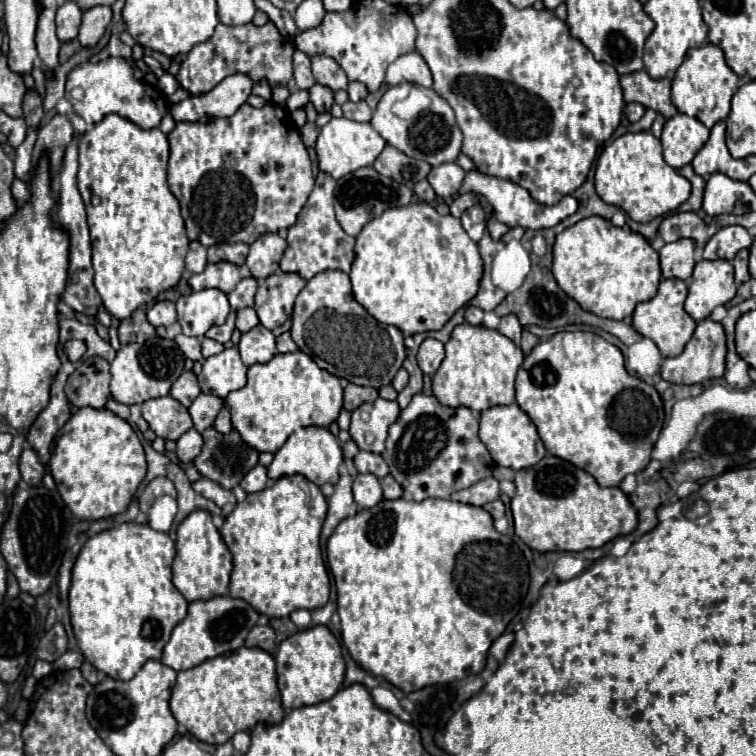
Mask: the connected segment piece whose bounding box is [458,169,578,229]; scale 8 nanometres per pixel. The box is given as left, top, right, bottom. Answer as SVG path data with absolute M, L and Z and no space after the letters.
M472 169L472 171L466 173L466 179L464 179L464 183L462 183L462 187L460 187L458 193L468 193L468 191L484 195L484 197L488 199L488 203L494 207L496 219L502 221L502 223L508 225L508 227L516 227L516 225L520 225L520 227L524 227L524 229L546 229L546 227L554 227L554 225L558 225L562 219L570 217L570 215L578 209L578 201L576 201L572 195L566 195L564 199L560 199L560 201L558 201L556 205L552 205L552 207L546 207L546 205L536 203L524 187L520 187L520 185L512 183L512 181L506 181L506 179L498 179L498 177L492 177L492 175L484 175L484 173L480 173L478 169Z

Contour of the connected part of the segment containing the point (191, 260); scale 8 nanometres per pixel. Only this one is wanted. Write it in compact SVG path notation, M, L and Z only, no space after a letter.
M200 241L190 243L190 251L186 255L186 269L190 273L200 273L206 267L206 247Z

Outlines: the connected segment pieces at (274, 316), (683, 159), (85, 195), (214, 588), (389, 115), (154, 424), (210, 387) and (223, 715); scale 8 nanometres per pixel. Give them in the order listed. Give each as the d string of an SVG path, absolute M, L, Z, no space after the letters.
M276 271L274 275L258 281L254 309L264 327L280 327L292 313L294 299L304 289L306 281L296 273Z
M676 113L674 117L666 119L662 129L660 141L664 149L664 161L674 169L692 163L694 155L708 141L708 135L710 129L696 117Z
M106 115L78 139L78 163L78 189L88 211L92 239L94 285L106 311L116 319L126 319L138 307L154 303L158 293L174 287L184 271L184 255L190 241L178 199L168 189L168 139L158 127L142 129L120 115Z
M204 509L192 511L176 529L176 557L172 563L172 583L188 603L196 599L210 599L214 595L228 595L232 573L232 555L212 523L212 515Z
M402 83L402 85L396 85L396 87L390 87L382 99L378 101L378 107L374 109L374 115L370 119L372 127L386 139L386 143L390 143L392 147L404 151L406 155L412 155L414 159L422 159L422 161L428 161L430 165L440 165L440 163L448 163L448 161L456 161L458 153L460 153L460 147L462 147L462 133L456 125L456 119L454 119L454 111L452 107L448 105L446 99L442 99L434 89L430 89L430 107L426 111L420 113L418 119L414 121L406 121L406 119L400 119L396 117L390 107L394 101L398 99L404 99L406 97L406 89L410 89L408 83Z
M170 395L144 401L142 415L150 429L164 439L178 439L182 433L192 429L192 417L188 409Z
M236 347L208 357L208 361L202 365L202 373L198 375L202 393L212 393L224 399L230 391L244 387L246 369L248 367L240 361Z
M240 647L232 653L218 655L214 659L206 659L200 665L178 671L178 681L172 689L172 699L170 699L170 709L180 725L184 725L196 739L206 741L206 743L226 743L232 739L234 733L238 731L248 731L256 723L270 723L276 725L280 719L284 719L284 709L280 701L280 691L276 685L276 661L270 653L266 653L260 647Z

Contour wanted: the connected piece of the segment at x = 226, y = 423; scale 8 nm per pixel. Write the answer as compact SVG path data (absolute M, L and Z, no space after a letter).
M226 407L220 409L220 413L218 413L216 421L214 421L214 427L216 427L220 433L224 433L224 435L232 429L232 423L230 423L230 411L228 411Z

